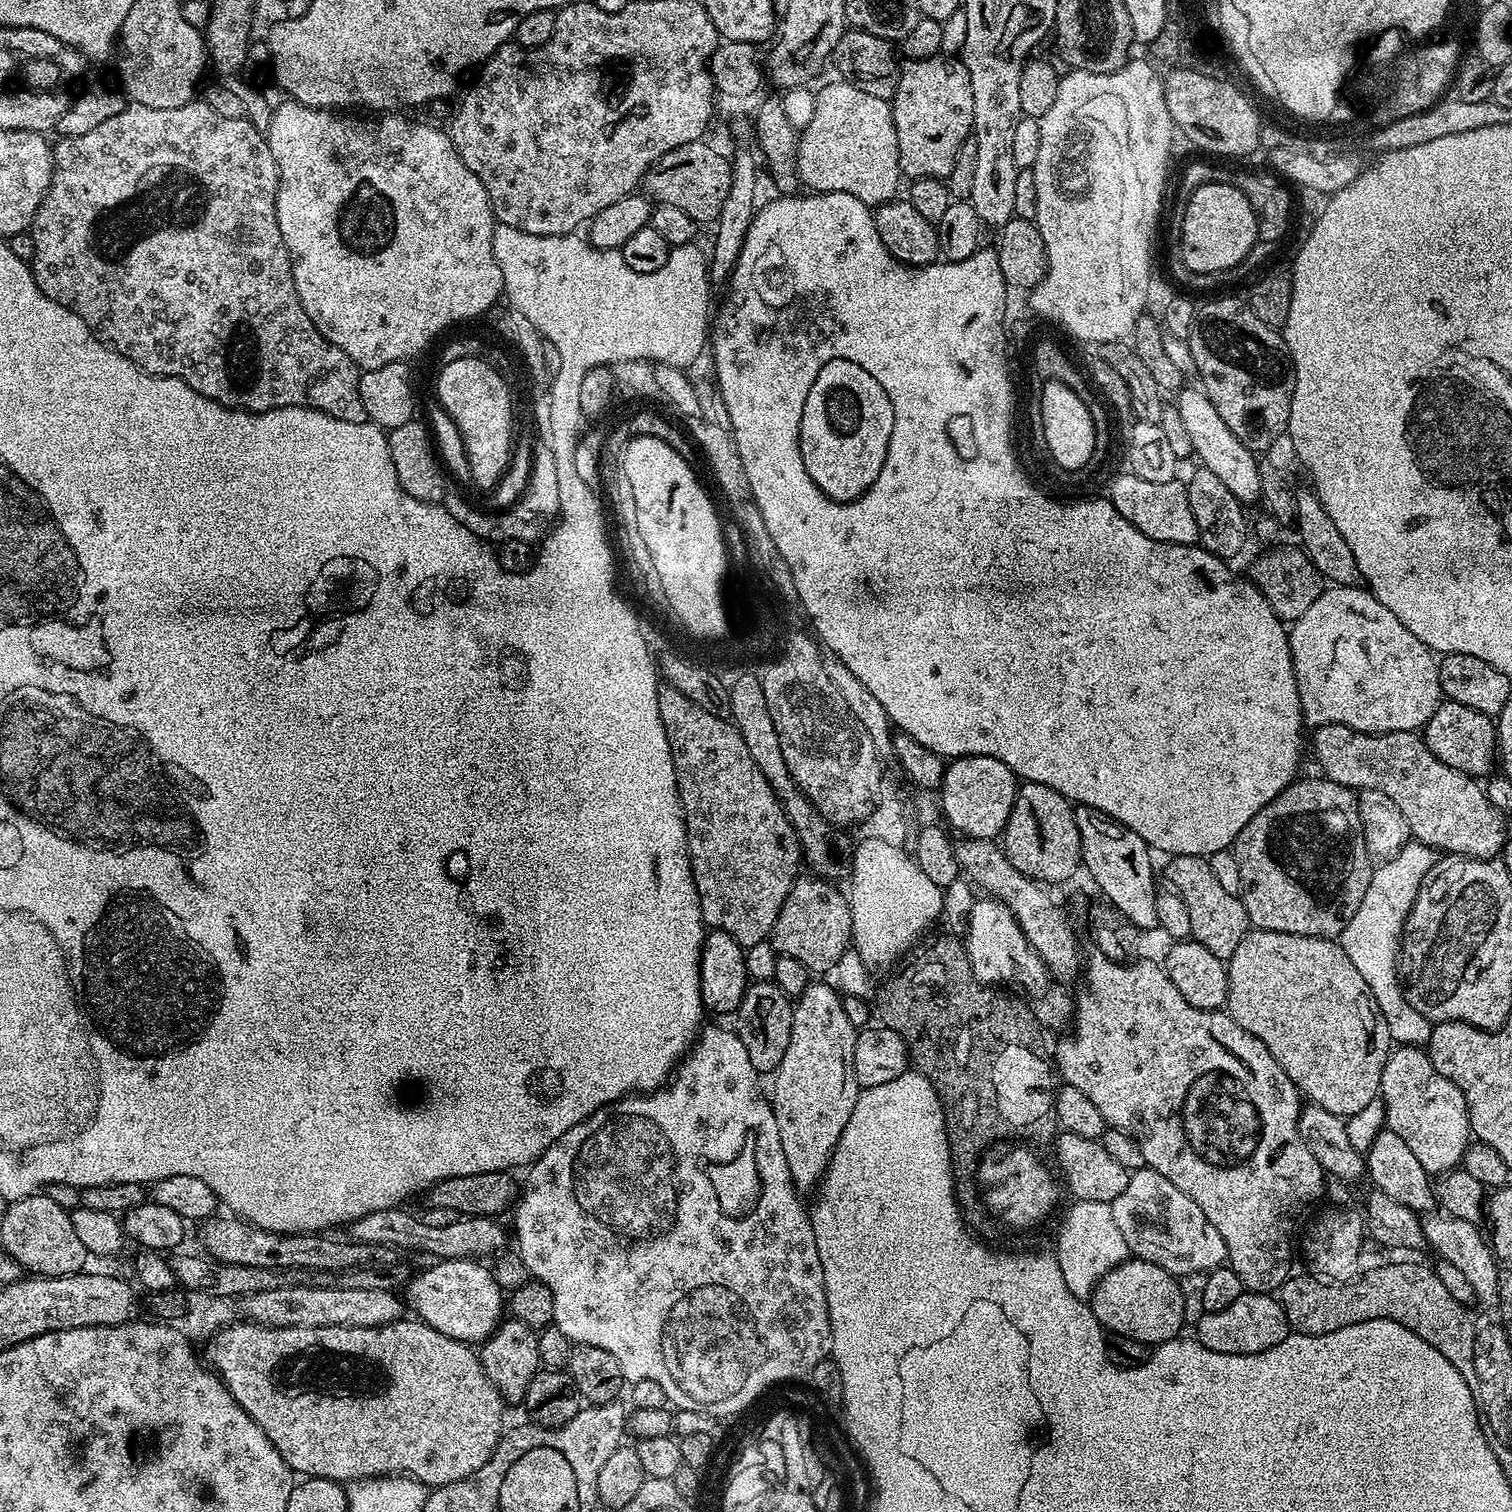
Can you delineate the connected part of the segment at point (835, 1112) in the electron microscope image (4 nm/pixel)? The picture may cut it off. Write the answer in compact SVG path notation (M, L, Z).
M809 982L801 996L795 997L790 1046L786 1046L786 1054L782 1054L782 1062L771 1077L770 1103L774 1110L774 1122L778 1122L778 1139L782 1142L782 1154L786 1154L786 1166L790 1166L792 1183L801 1194L811 1193L819 1185L828 1168L832 1151L838 1146L838 1138L842 1138L842 1130L846 1122L850 1122L850 1114L854 1114L856 1100L862 1091L852 1069L858 1029L850 1022L850 1018L846 1018L841 993L831 983L828 984Z

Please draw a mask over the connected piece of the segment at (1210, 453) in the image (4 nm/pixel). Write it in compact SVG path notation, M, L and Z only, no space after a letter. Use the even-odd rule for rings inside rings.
M1185 386L1175 397L1174 407L1178 414L1182 414L1182 423L1186 425L1186 434L1190 434L1195 459L1200 459L1199 463L1206 470L1210 470L1210 474L1218 474L1218 479L1230 489L1230 494L1234 494L1234 498L1238 498L1241 504L1256 504L1261 499L1261 465L1256 465L1257 457L1254 453L1236 437L1230 426L1226 426L1226 422L1222 422L1222 414L1214 410L1214 402L1210 402L1208 395L1199 387Z

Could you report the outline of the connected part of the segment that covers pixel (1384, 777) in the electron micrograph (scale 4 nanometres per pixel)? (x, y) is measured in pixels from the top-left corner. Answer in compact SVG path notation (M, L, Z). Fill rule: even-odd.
M1322 725L1311 733L1310 752L1316 755L1321 768L1319 771L1327 779L1353 790L1380 791L1386 794L1386 797L1393 799L1409 823L1413 841L1430 846L1444 854L1471 856L1473 860L1490 860L1503 853L1506 816L1488 801L1485 789L1473 777L1446 766L1446 762L1438 759L1428 749L1419 731L1378 734L1355 732L1350 726L1344 725Z

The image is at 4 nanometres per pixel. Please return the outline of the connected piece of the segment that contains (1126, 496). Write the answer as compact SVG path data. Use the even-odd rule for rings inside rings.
M1121 472L1121 476L1109 482L1106 500L1116 507L1126 522L1163 544L1196 544L1199 541L1198 522L1194 522L1194 513L1190 511L1188 490L1179 479L1146 482L1146 478L1138 478L1133 472Z

